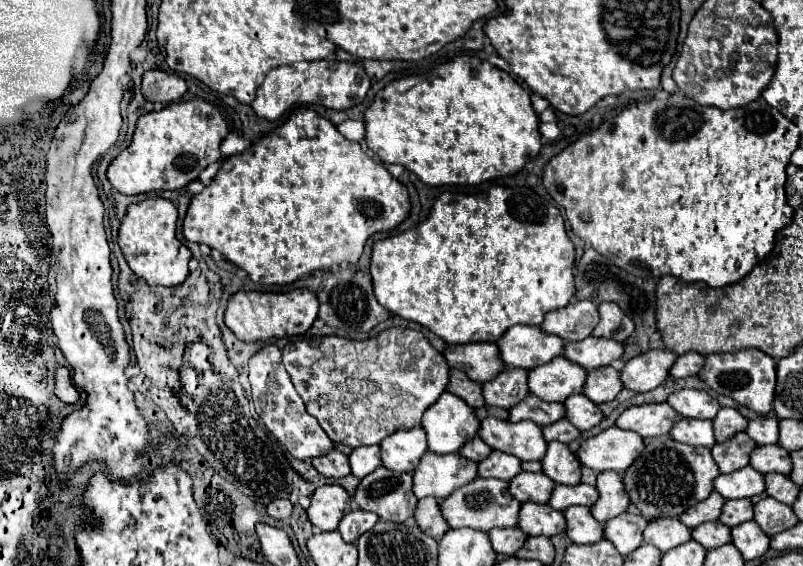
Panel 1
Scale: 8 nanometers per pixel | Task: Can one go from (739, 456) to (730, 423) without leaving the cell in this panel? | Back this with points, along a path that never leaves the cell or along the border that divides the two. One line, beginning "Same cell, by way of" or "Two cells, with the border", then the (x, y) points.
Two cells, with the border (716, 443), (724, 443), (725, 441), (731, 439), (733, 435), (739, 434), (741, 431), (745, 431)

